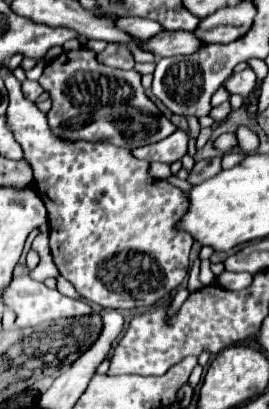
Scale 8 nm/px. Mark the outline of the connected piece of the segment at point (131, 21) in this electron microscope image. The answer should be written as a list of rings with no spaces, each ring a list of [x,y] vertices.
[[[137,16],[119,18],[119,20],[115,20],[115,26],[119,26],[119,30],[127,30],[127,34],[131,34],[133,38],[139,38],[139,40],[147,40],[163,30],[157,22],[147,20],[147,18],[137,18]]]

